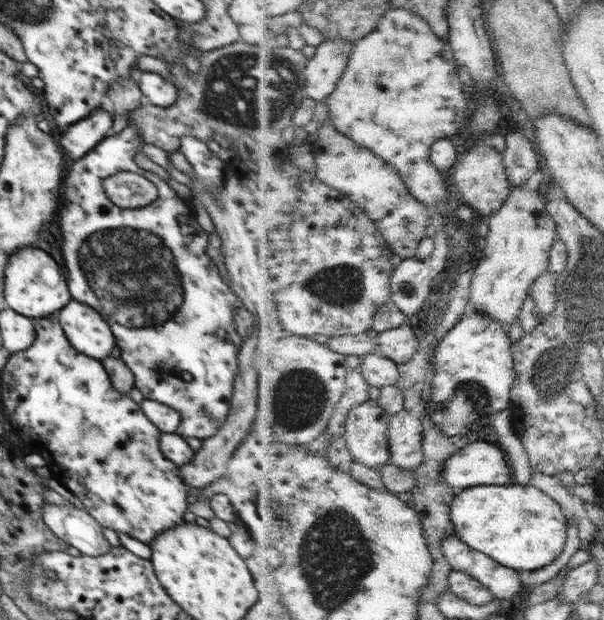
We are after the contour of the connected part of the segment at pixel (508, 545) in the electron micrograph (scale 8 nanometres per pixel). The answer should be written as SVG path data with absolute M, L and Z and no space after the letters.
M534 484L484 486L460 491L453 505L457 535L477 551L488 553L507 567L542 570L561 558L569 542L568 514L549 493Z

